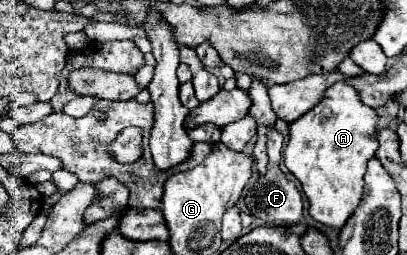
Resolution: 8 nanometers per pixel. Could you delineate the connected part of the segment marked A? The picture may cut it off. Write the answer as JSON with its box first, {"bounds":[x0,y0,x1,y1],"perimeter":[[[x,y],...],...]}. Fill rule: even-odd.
{"bounds":[283,82,377,230],"perimeter":[[[339,82],[327,90],[319,106],[303,114],[303,118],[295,120],[289,128],[289,144],[283,150],[283,162],[301,182],[309,200],[311,218],[333,230],[341,230],[363,196],[367,162],[377,150],[377,112],[363,106],[351,86]]]}

